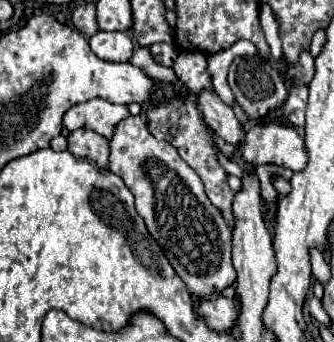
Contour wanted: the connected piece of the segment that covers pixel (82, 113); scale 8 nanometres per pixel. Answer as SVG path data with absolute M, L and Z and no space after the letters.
M90 98L88 102L74 104L64 114L64 126L72 132L76 128L92 128L106 138L112 138L114 126L130 116L128 106L112 104L104 98Z

